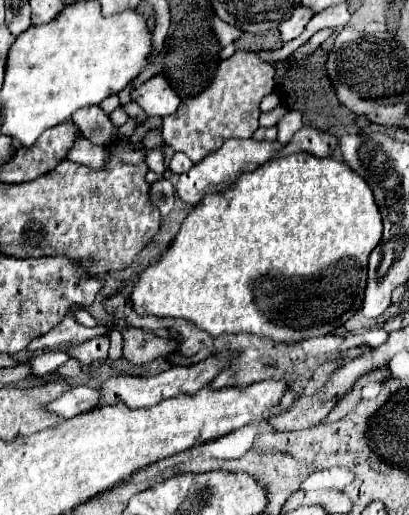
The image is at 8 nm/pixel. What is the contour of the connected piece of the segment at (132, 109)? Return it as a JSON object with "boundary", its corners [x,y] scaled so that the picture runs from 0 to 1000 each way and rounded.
{"boundary":[[[318,198],[298,206],[303,216],[318,225],[333,231],[335,243],[350,239],[362,227],[355,217],[333,202],[333,198]]]}

